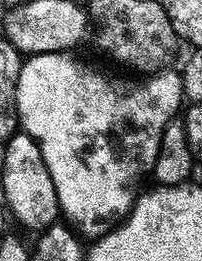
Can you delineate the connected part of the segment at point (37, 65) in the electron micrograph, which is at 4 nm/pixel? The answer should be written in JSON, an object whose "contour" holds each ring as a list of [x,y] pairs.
{"contour":[[[67,52],[37,53],[21,64],[20,78],[16,84],[19,128],[28,133],[42,151],[42,159],[50,171],[50,179],[54,179],[60,212],[65,218],[68,216],[67,224],[81,238],[105,237],[132,212],[141,188],[140,180],[151,174],[162,135],[166,127],[177,120],[182,109],[180,101],[185,100],[181,74],[172,72],[161,71],[147,79],[137,80],[140,81],[137,85],[119,85],[118,82],[87,69]]]}

